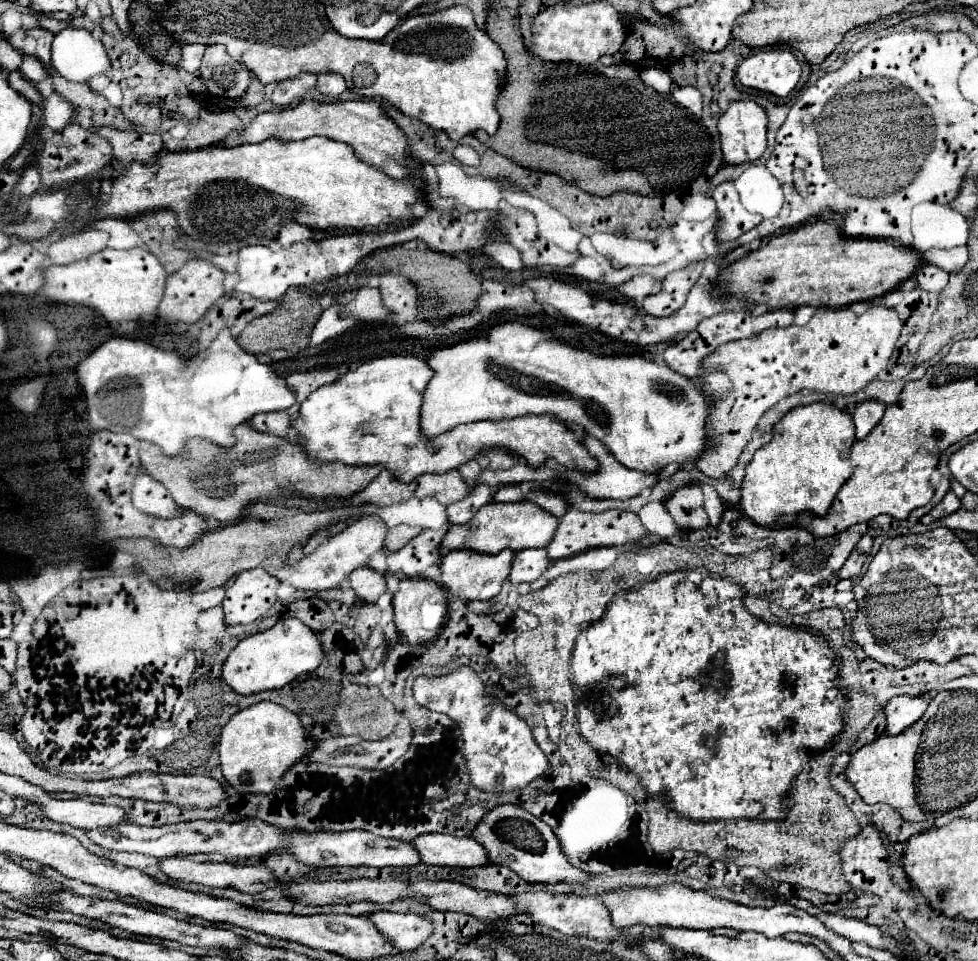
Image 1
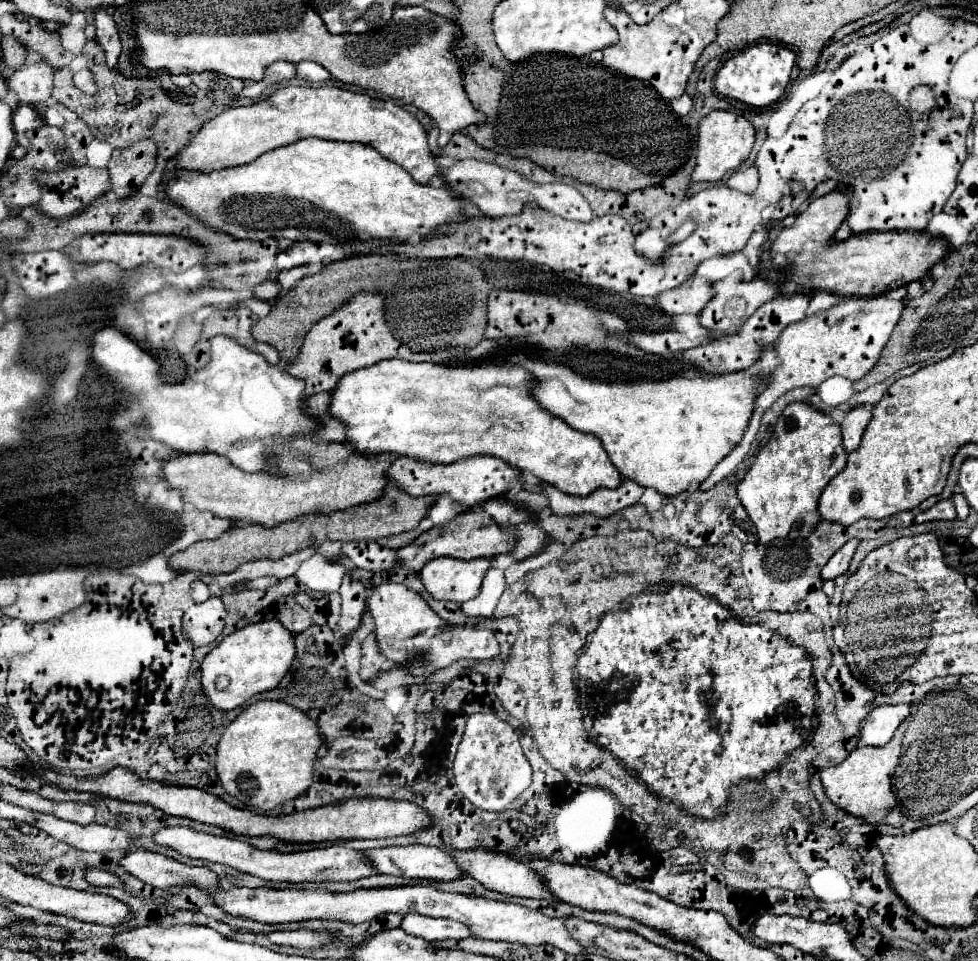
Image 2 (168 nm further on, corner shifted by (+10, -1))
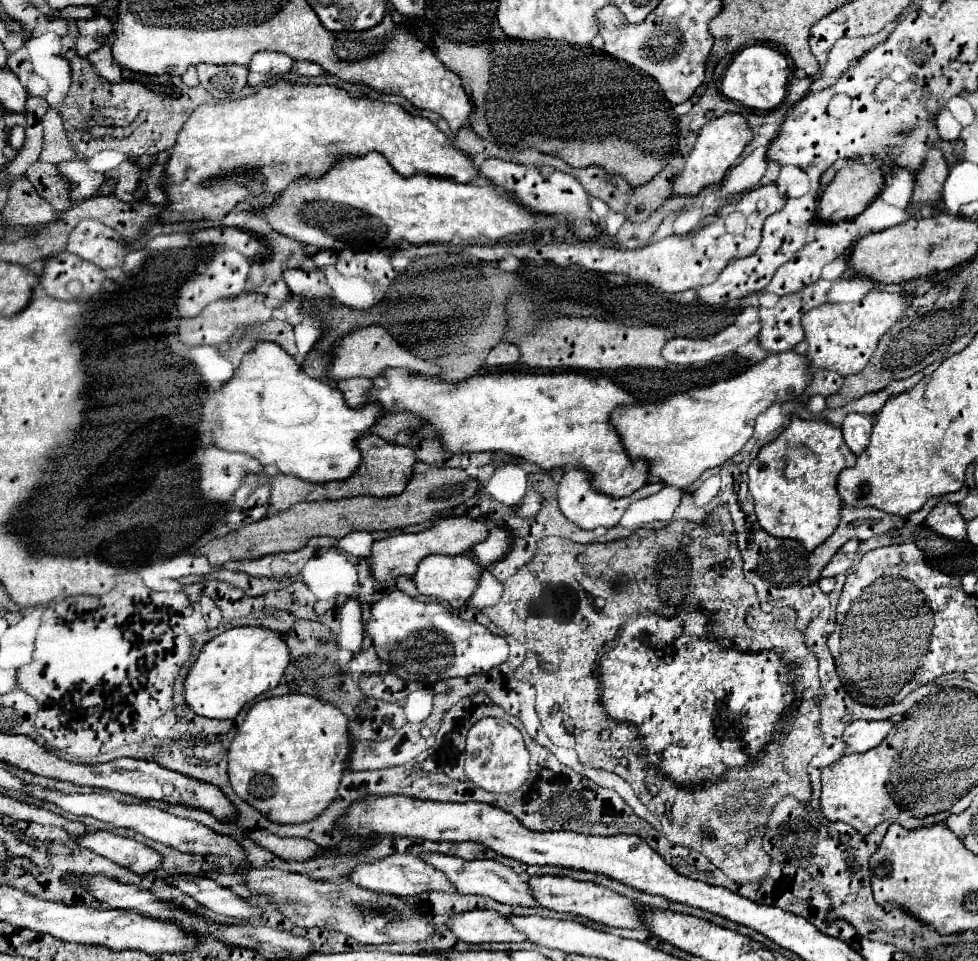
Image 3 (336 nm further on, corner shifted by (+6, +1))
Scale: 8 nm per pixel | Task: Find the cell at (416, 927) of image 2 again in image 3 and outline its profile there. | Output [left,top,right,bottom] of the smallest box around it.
[448,909,524,943]

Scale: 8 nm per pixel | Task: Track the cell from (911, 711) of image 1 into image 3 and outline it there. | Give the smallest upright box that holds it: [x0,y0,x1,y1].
[844,719,894,753]

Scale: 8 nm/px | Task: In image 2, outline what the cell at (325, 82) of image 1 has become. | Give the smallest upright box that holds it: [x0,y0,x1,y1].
[296,61,330,83]

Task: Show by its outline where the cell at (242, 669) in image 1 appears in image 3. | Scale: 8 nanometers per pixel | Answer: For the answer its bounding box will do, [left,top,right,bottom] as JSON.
[184,627,288,719]

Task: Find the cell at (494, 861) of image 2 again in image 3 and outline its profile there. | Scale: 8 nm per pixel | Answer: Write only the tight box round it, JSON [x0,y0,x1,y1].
[528,875,644,929]

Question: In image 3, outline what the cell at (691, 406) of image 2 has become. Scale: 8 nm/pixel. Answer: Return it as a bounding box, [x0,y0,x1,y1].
[610,351,810,491]

